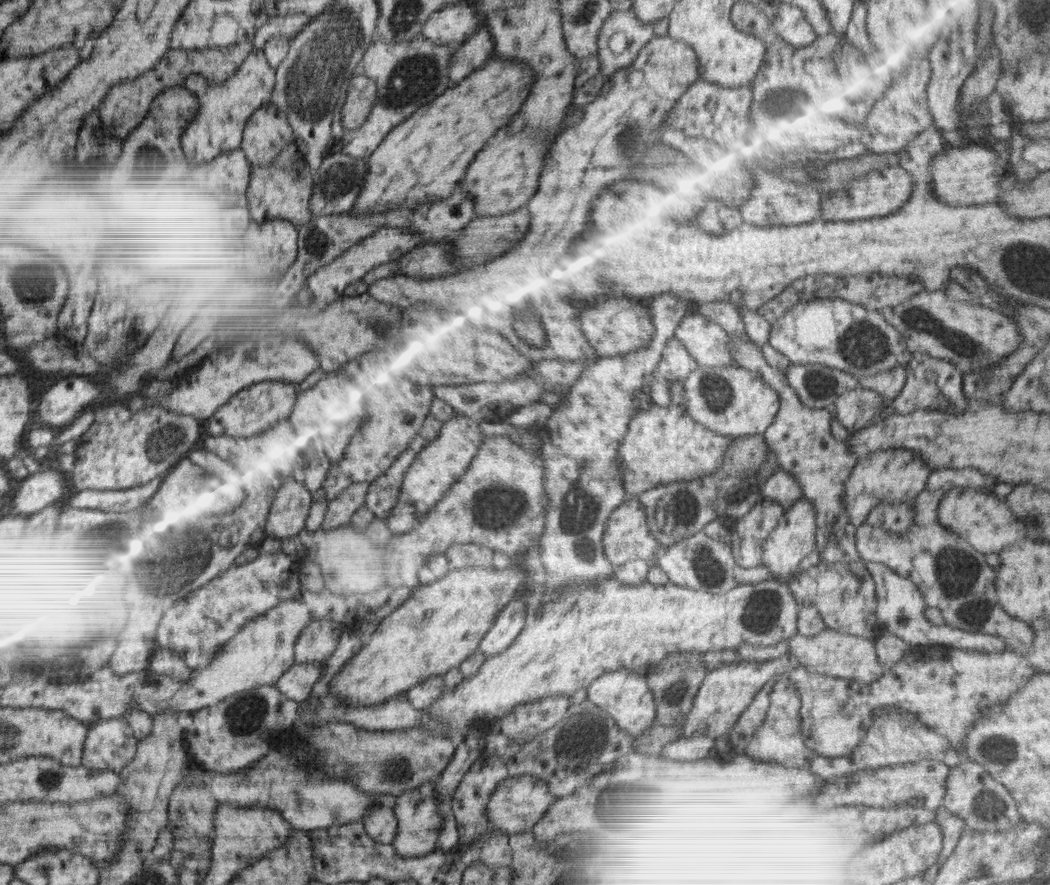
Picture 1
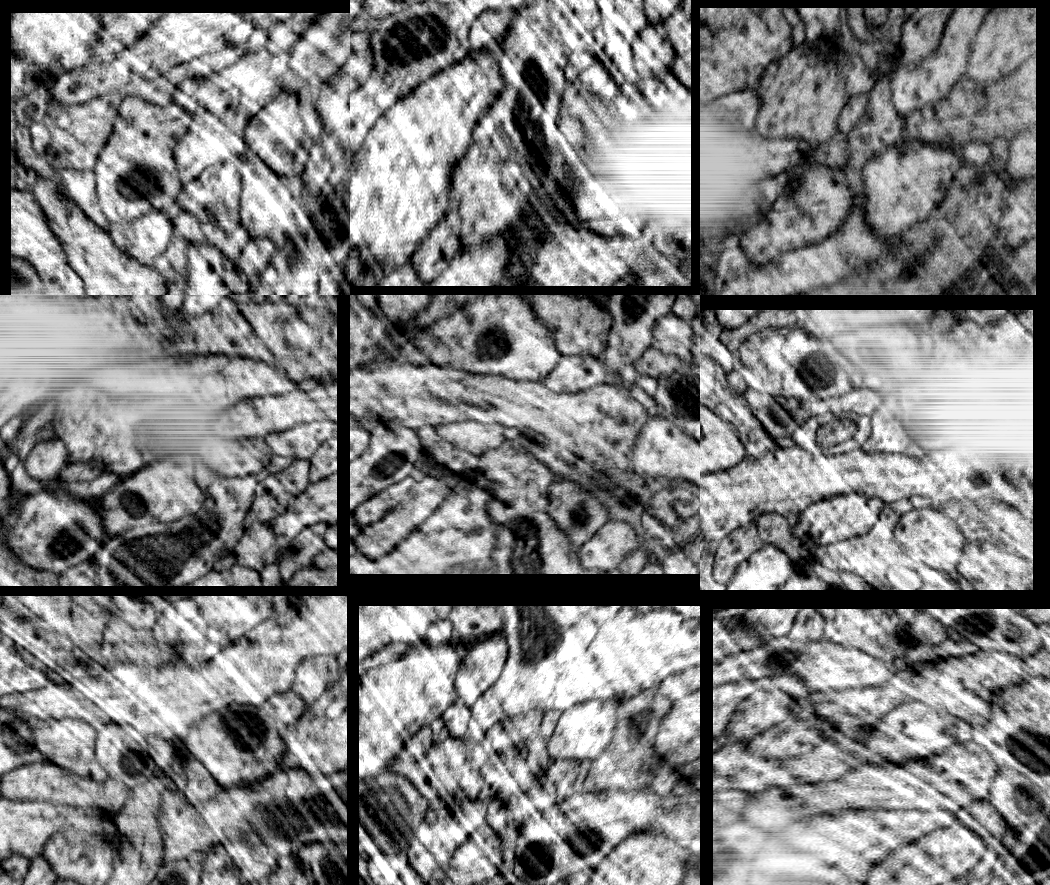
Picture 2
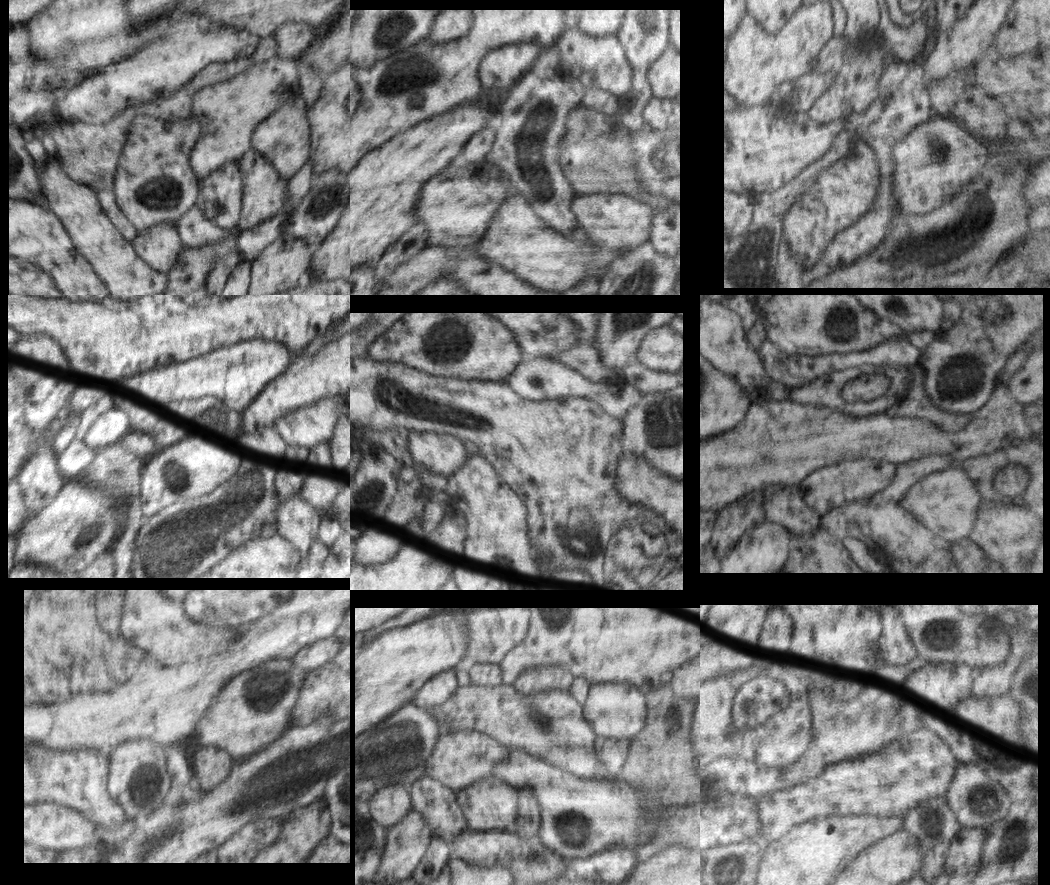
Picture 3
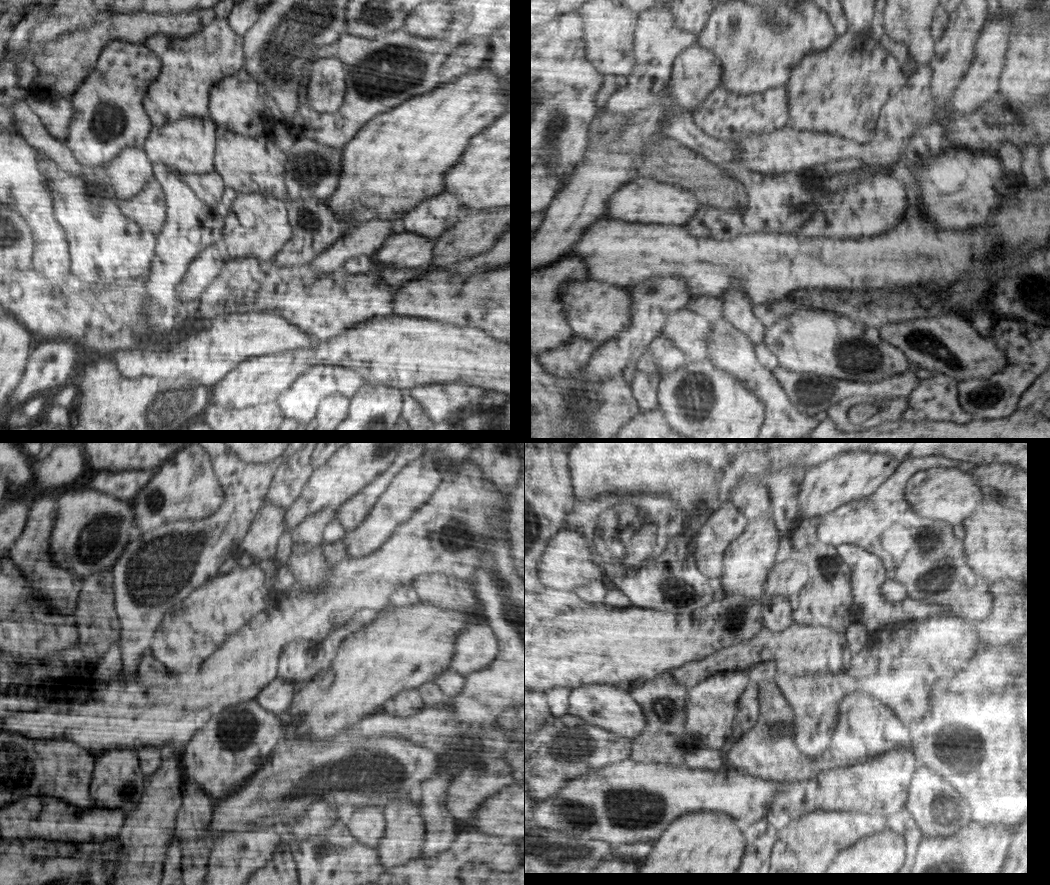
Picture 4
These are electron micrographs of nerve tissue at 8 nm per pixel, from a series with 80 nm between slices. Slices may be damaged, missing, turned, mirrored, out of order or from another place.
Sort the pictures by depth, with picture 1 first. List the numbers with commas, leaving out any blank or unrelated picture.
1, 4, 2, 3

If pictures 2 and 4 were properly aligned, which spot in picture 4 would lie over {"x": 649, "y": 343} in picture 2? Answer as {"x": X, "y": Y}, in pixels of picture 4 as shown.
{"x": 659, "y": 331}

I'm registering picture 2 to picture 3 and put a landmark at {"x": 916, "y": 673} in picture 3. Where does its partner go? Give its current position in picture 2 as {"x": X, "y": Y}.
{"x": 949, "y": 657}

